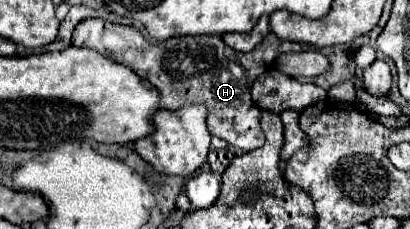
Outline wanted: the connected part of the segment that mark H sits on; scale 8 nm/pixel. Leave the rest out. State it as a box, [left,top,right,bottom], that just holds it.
[71,19,299,151]

